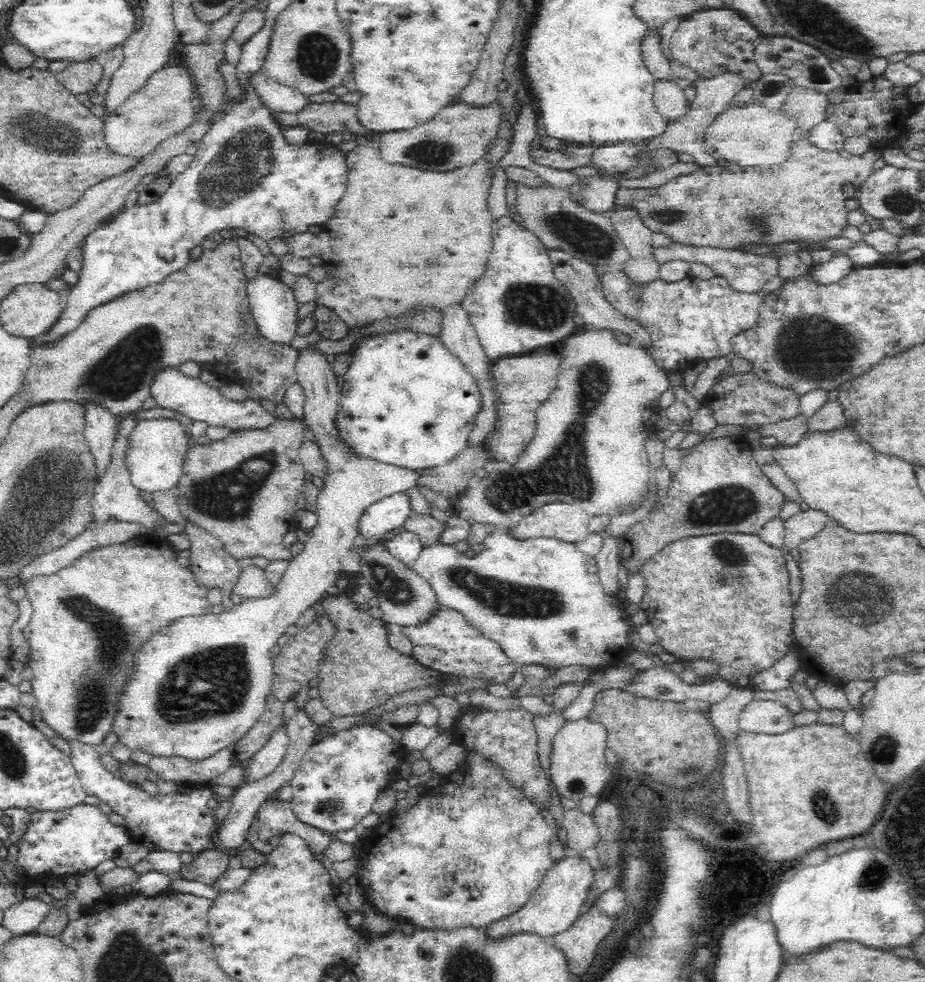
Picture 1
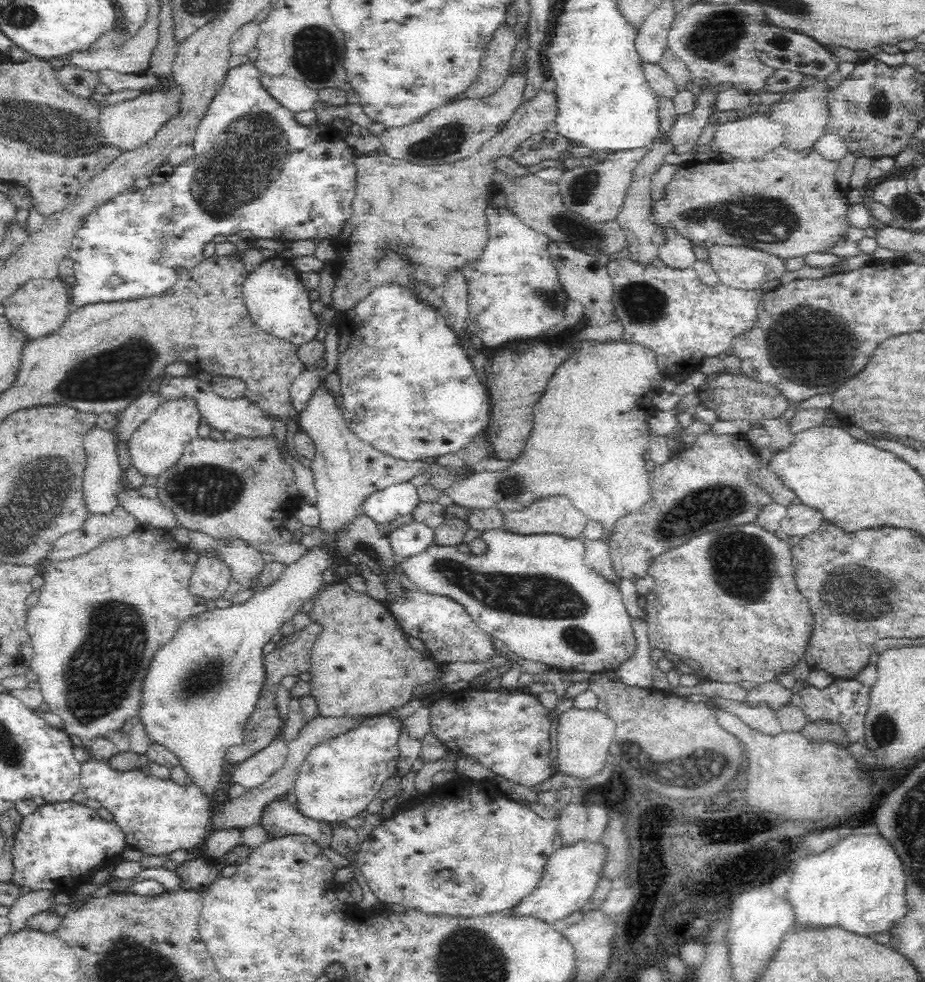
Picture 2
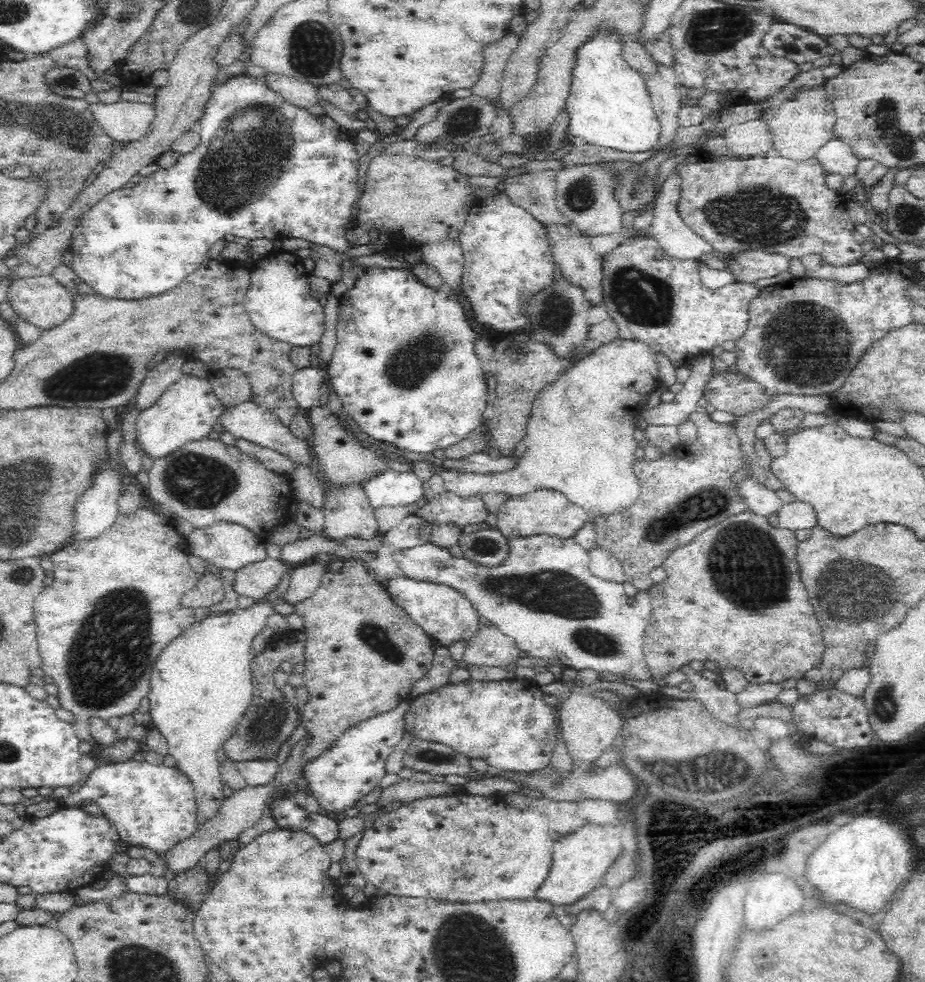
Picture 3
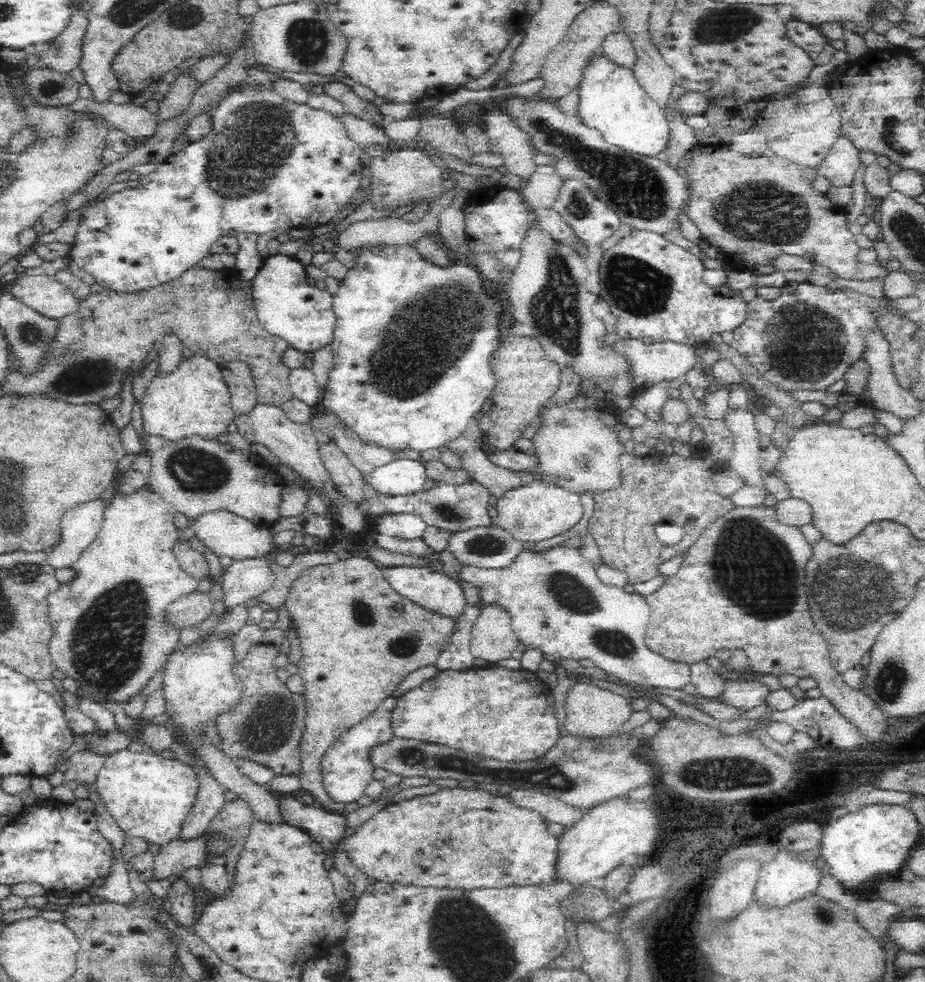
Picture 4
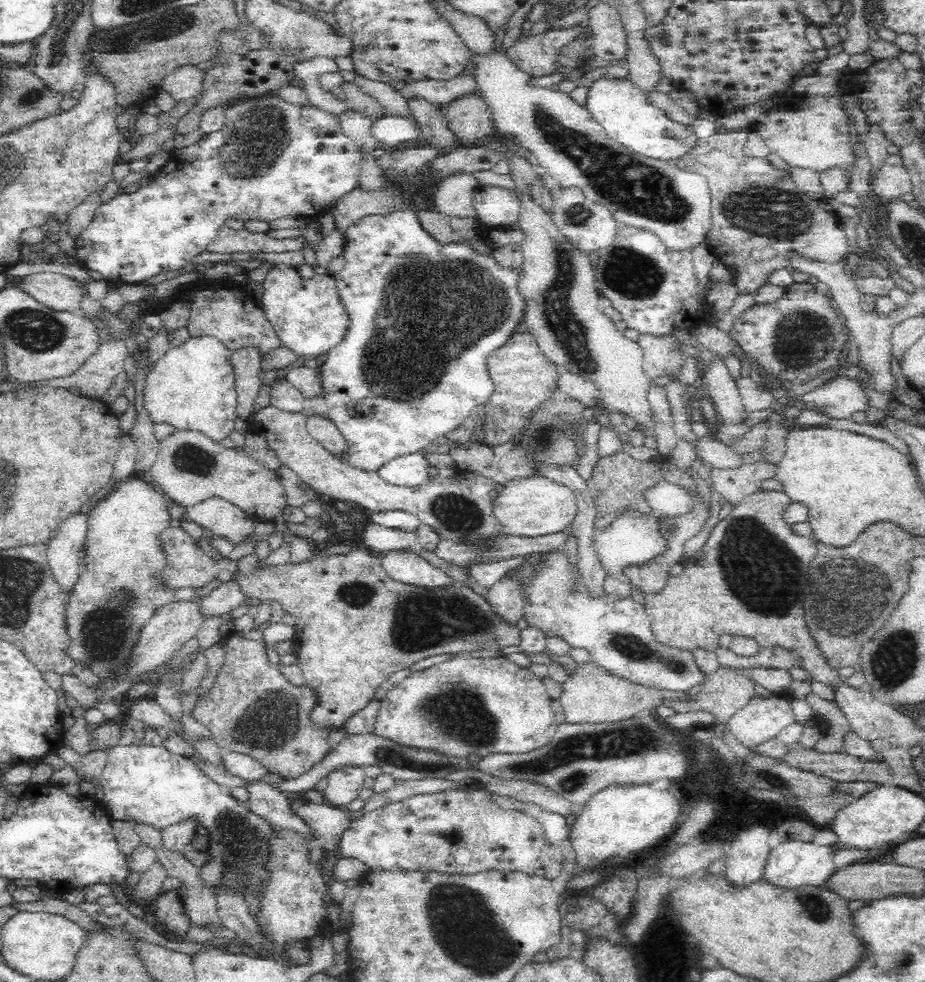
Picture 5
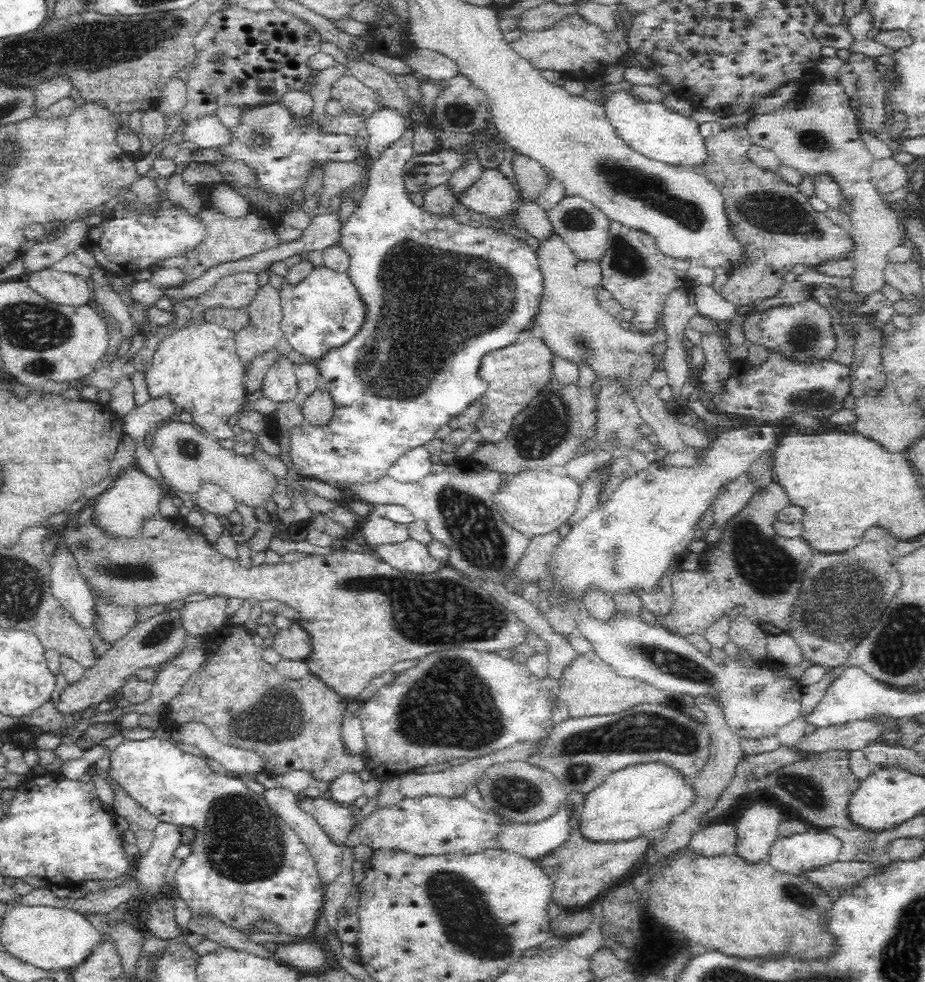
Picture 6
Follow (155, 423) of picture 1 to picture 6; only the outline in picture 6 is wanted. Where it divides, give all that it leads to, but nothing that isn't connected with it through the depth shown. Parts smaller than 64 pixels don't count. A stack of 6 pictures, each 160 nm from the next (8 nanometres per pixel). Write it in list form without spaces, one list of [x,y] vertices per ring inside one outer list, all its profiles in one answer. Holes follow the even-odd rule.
[[[200,319],[198,323],[186,324],[174,330],[165,330],[161,334],[163,337],[157,342],[158,346],[155,348],[151,365],[145,372],[150,396],[172,394],[176,401],[176,414],[180,411],[189,412],[194,422],[202,425],[213,438],[218,440],[230,438],[232,429],[219,426],[228,423],[230,416],[236,414],[236,411],[241,408],[246,396],[243,387],[245,366],[244,361],[236,354],[235,332],[224,325]]]

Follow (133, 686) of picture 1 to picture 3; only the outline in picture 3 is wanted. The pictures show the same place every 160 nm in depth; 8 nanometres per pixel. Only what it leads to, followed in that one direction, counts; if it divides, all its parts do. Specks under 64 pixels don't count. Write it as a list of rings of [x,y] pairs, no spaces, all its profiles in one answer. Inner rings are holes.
[[[320,407],[307,410],[308,419],[312,425],[313,434],[310,439],[313,453],[318,459],[316,465],[323,464],[325,470],[325,483],[330,481],[335,484],[363,484],[368,478],[372,478],[374,473],[386,472],[388,463],[382,458],[382,453],[364,447],[356,441],[352,433],[348,433],[339,420],[329,411]],[[487,451],[476,452],[462,460],[444,460],[444,471],[450,472],[472,472],[472,473],[494,473],[510,472],[518,467],[521,462],[520,456],[500,456],[491,458]],[[261,600],[247,609],[236,608],[230,613],[210,613],[204,620],[195,621],[184,634],[168,643],[159,654],[150,676],[150,692],[147,694],[151,721],[168,742],[169,754],[176,759],[177,767],[188,776],[195,790],[195,821],[204,824],[216,816],[224,802],[223,780],[219,775],[218,749],[232,736],[236,725],[243,718],[251,703],[253,684],[249,669],[252,641],[267,626],[267,619],[274,614],[274,607],[284,600]]]

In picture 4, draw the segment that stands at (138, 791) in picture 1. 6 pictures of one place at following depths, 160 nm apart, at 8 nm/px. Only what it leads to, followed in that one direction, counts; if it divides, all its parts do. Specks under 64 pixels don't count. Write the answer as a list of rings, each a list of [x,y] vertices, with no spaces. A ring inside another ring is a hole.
[[[118,750],[107,756],[96,778],[98,796],[122,831],[162,846],[177,838],[182,821],[194,806],[199,790],[196,768],[154,752]]]

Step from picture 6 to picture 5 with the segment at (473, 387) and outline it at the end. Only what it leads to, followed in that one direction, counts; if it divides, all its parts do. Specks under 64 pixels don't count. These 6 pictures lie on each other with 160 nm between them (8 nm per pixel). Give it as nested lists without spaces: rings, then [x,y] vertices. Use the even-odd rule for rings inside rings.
[[[404,205],[388,214],[360,217],[355,223],[348,225],[344,232],[345,244],[342,252],[345,266],[335,275],[340,299],[343,300],[344,307],[348,309],[348,315],[350,315],[350,328],[342,342],[327,352],[318,371],[321,375],[322,395],[327,402],[330,418],[336,423],[345,440],[345,450],[340,453],[340,459],[365,472],[379,472],[380,468],[383,468],[390,460],[423,450],[439,436],[446,436],[462,424],[478,404],[484,404],[490,398],[493,382],[487,374],[486,358],[490,352],[504,346],[515,333],[516,326],[524,320],[527,307],[527,300],[524,299],[519,287],[520,278],[524,272],[523,266],[518,268],[501,266],[492,253],[478,252],[474,246],[466,242],[466,239],[464,242],[456,242],[456,239],[447,243],[440,242],[424,229],[424,225],[420,223],[419,216],[416,214],[417,211],[414,206]],[[448,342],[456,346],[456,352],[434,352],[440,348],[436,344],[446,346]]]

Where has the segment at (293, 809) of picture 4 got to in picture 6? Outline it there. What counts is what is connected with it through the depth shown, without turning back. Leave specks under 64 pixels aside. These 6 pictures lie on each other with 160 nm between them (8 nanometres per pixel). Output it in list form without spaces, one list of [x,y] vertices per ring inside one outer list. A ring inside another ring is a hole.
[[[327,795],[318,798],[306,797],[299,800],[298,805],[302,810],[310,813],[320,823],[320,826],[324,827],[334,844],[344,845],[357,818],[348,806],[333,801]]]

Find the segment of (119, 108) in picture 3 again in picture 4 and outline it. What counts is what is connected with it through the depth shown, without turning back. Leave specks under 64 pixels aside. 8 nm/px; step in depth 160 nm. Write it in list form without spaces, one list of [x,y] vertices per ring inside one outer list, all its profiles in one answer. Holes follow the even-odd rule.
[[[78,97],[67,108],[76,114],[84,112],[102,114],[110,125],[120,127],[136,140],[152,136],[157,129],[157,115],[151,114],[145,107],[136,107],[130,103],[122,105],[110,102],[98,104],[92,99]]]

